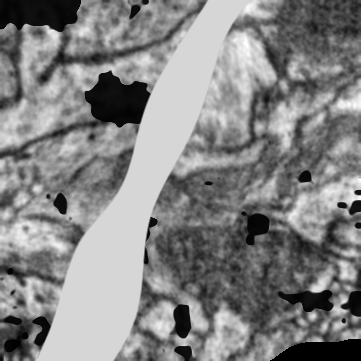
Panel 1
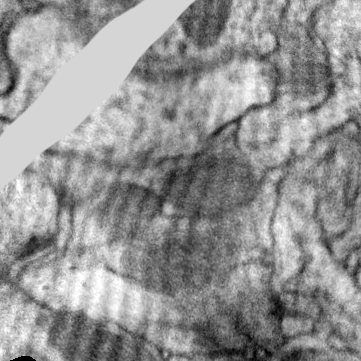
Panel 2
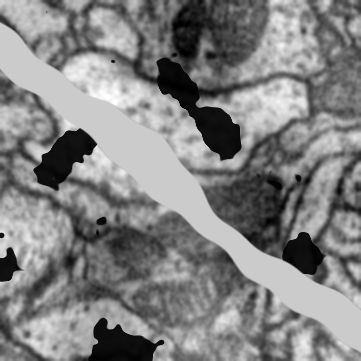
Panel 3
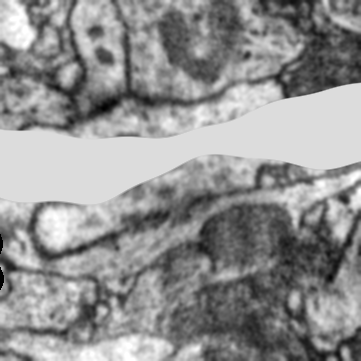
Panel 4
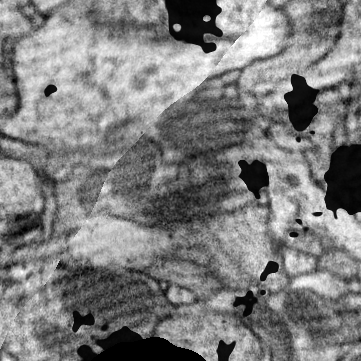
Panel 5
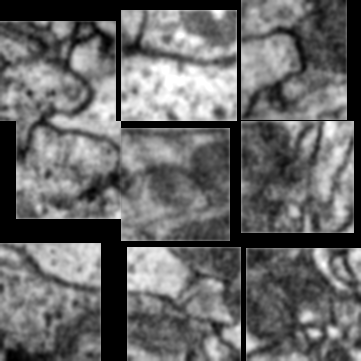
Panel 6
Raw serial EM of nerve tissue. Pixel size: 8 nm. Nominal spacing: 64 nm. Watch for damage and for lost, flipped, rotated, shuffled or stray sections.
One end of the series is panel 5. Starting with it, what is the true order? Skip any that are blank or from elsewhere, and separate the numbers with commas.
5, 2, 3, 6, 4, 1

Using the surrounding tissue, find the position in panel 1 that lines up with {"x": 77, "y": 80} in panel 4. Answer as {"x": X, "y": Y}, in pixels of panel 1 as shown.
{"x": 18, "y": 43}

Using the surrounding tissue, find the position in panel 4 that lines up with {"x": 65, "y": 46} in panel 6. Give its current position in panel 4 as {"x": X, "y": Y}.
{"x": 48, "y": 68}

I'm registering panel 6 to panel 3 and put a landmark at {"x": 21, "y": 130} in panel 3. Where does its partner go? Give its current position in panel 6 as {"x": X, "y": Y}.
{"x": 51, "y": 104}

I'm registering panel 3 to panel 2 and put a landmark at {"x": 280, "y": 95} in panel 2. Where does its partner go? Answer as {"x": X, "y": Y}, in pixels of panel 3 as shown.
{"x": 322, "y": 112}

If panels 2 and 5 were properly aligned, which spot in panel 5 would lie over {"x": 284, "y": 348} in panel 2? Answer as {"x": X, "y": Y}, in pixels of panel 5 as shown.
{"x": 288, "y": 289}

